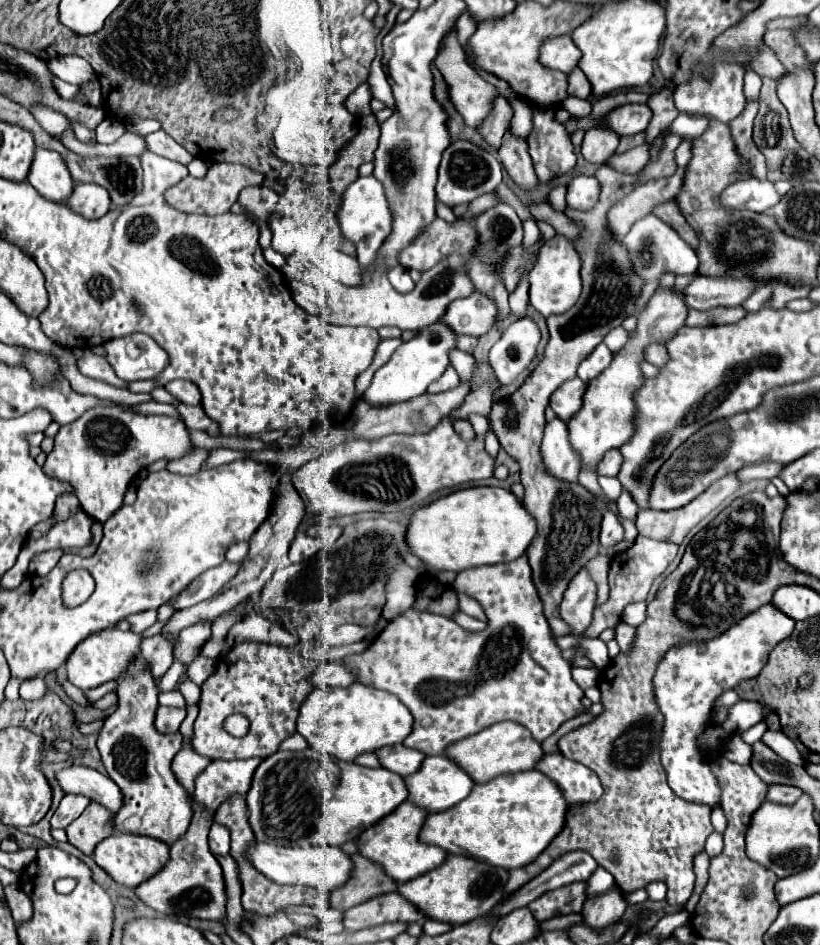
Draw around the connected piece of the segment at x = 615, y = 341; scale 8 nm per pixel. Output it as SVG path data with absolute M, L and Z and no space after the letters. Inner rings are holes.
M619 326L619 328L613 328L607 336L605 336L605 346L607 348L611 348L611 352L615 352L615 350L619 350L619 348L623 348L623 342L627 340L627 336L629 336L629 332L623 328L623 326Z

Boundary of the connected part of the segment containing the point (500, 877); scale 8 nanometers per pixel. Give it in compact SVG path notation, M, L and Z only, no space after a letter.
M449 854L439 868L415 880L409 880L407 884L401 884L399 894L403 894L409 902L413 902L429 920L465 924L495 908L495 904L503 898L503 888L507 880L509 872L505 868L497 868L469 856Z

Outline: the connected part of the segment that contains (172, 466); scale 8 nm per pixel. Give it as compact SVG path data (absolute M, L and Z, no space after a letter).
M195 448L195 452L191 452L191 456L185 456L183 460L173 460L165 466L165 470L173 472L173 474L195 474L199 472L201 464L205 462L209 450L205 448Z

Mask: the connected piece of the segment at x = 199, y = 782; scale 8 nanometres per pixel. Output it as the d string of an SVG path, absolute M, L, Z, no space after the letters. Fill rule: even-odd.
M213 760L195 780L195 802L215 816L217 808L235 794L245 796L261 760Z

